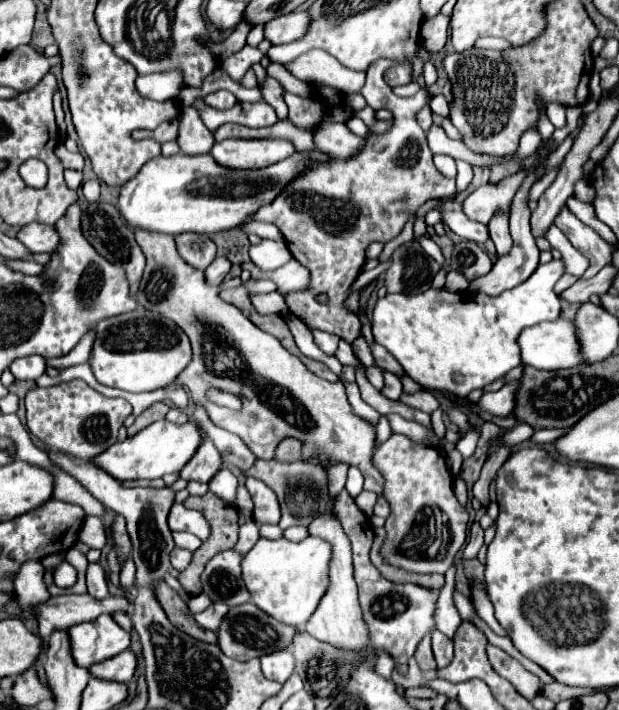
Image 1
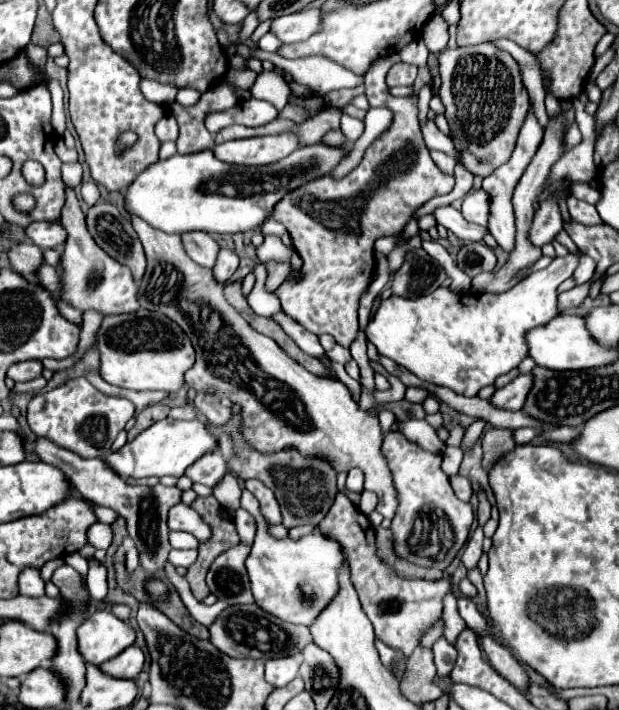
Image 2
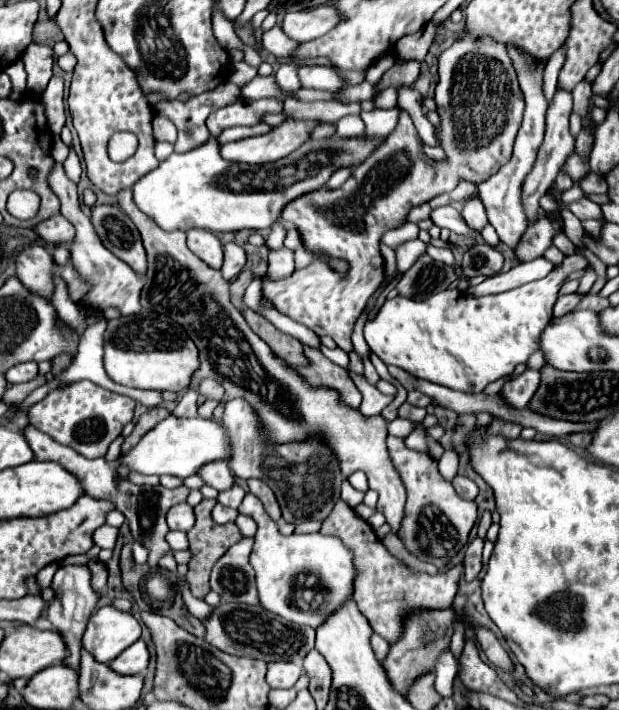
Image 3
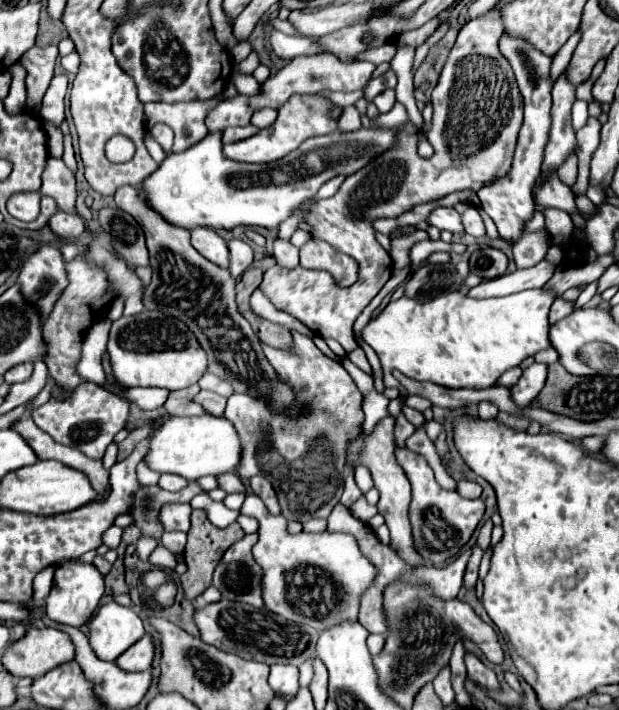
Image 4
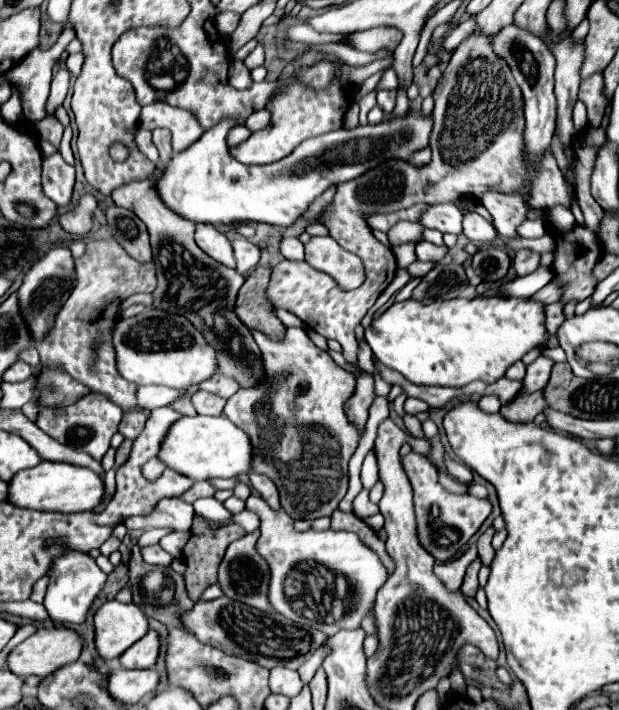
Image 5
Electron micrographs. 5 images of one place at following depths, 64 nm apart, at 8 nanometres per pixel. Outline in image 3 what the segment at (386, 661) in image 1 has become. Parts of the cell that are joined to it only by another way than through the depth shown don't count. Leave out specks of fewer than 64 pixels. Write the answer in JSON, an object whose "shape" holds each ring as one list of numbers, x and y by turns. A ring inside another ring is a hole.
{"shape":[[372,636,372,648,374,648,374,652,376,652,376,658,378,660,384,660,386,656,388,656,388,650,390,650,390,644,384,640,384,638,380,638,380,636]]}

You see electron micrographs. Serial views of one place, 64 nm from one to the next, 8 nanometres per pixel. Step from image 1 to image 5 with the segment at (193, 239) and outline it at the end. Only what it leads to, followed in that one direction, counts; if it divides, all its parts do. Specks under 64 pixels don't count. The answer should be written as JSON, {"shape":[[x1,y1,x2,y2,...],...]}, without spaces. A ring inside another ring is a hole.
{"shape":[[198,224,196,226,196,236,194,236,196,244,200,244,200,248,204,248,204,252,214,258,216,262,234,268,234,256,232,256,232,246,228,242,228,238,218,232,212,224]]}

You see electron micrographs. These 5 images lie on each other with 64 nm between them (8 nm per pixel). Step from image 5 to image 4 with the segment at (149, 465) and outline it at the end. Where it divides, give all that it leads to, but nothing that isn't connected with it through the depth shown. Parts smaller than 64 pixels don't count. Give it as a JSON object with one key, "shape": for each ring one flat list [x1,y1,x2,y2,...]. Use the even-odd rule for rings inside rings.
{"shape":[[140,464,136,468,136,474,138,474,138,482,144,486,158,484,158,478,160,478,160,474,158,472,152,472,150,468,146,468,146,464]]}

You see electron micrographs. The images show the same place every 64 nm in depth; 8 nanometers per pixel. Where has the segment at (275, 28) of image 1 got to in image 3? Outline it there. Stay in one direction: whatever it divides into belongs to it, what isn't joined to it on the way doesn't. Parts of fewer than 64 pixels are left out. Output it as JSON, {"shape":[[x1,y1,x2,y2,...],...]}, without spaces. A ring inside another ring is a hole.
{"shape":[[322,4,316,8,286,14,280,28,288,38,296,42,308,42,324,36,336,24,336,20,340,20,340,14,332,8,332,4]]}

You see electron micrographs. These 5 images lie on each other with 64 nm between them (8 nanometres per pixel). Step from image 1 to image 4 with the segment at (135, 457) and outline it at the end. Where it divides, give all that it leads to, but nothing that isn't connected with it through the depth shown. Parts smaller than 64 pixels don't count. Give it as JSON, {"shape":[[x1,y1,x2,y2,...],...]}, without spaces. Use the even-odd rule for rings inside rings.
{"shape":[[170,416,160,424,152,436,150,446,144,456,144,462,150,470,156,470,160,474,170,472,178,474,186,480,196,480,200,476,208,474,220,474,220,472,234,472,240,460,240,440,234,430,234,426,226,418,216,416]]}

